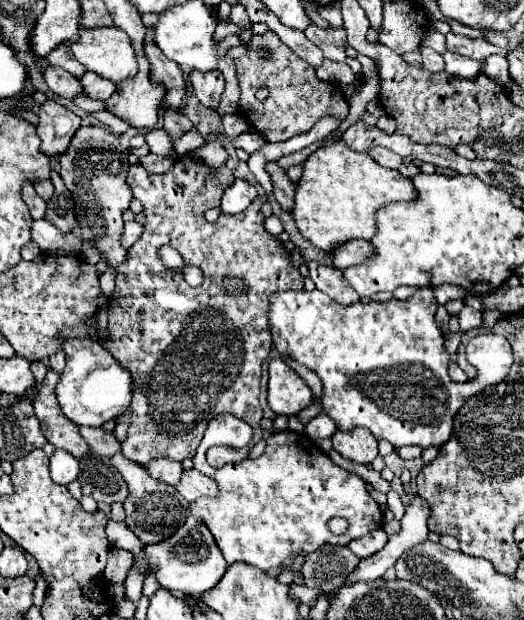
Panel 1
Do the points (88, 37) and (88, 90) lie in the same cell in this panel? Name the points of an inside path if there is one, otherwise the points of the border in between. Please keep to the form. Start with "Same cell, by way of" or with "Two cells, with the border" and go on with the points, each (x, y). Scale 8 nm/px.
Two cells, with the border (86, 71), (96, 72), (97, 74), (99, 74), (99, 76), (114, 81)

